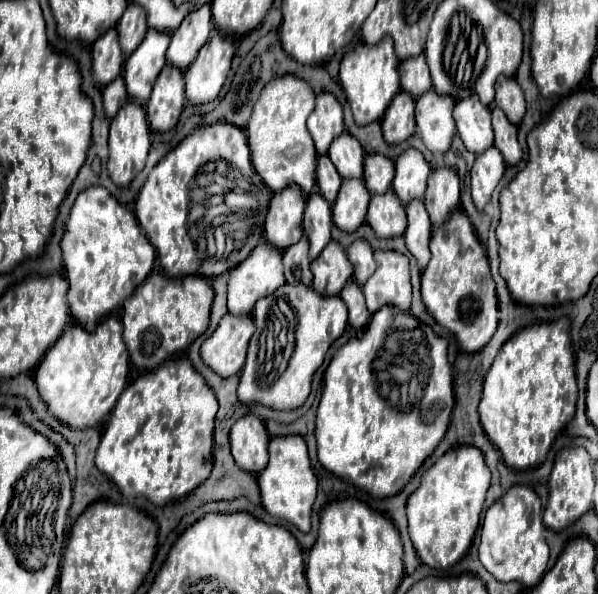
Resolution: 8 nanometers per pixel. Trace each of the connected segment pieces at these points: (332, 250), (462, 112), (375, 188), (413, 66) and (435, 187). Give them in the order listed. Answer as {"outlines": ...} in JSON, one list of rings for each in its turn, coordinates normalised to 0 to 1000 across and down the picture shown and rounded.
{"outlines":[[[[554,406],[537,423],[537,429],[520,443],[520,456],[527,463],[523,487],[537,497],[567,497],[574,480],[590,466],[590,446],[567,406]]],[[[798,160],[771,167],[761,173],[761,210],[778,247],[791,258],[808,258],[824,244],[824,214],[821,214],[821,184],[801,173]]],[[[610,261],[607,274],[607,305],[617,325],[644,325],[654,315],[661,295],[657,271],[644,261]]],[[[711,89],[671,103],[667,126],[671,126],[671,150],[684,153],[691,163],[701,163],[714,150],[721,150],[721,126]]],[[[731,281],[717,295],[711,348],[724,382],[744,375],[747,362],[768,348],[768,295],[758,281]]]]}

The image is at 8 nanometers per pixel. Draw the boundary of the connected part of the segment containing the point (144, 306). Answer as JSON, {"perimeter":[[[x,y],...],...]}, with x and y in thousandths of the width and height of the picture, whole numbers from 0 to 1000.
{"perimeter":[[[253,460],[212,510],[206,510],[206,574],[216,588],[219,611],[253,625],[283,598],[309,591],[349,547],[356,487],[336,463],[309,463],[283,470],[269,460]]]}

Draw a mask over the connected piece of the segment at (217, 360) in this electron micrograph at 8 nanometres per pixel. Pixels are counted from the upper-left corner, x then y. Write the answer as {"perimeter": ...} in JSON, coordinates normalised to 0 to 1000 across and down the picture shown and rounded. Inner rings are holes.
{"perimeter":[[[373,530],[363,554],[336,581],[339,608],[370,635],[400,628],[423,561],[426,540],[420,530]]]}

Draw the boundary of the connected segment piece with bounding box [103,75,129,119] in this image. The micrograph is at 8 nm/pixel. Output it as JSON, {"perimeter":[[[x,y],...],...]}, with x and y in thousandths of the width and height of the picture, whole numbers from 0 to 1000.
{"perimeter":[[[199,126],[199,133],[192,133],[192,140],[182,140],[179,146],[172,146],[172,177],[176,177],[176,194],[182,200],[189,200],[192,187],[199,187],[199,180],[216,167],[212,150],[206,146],[206,130]]]}

